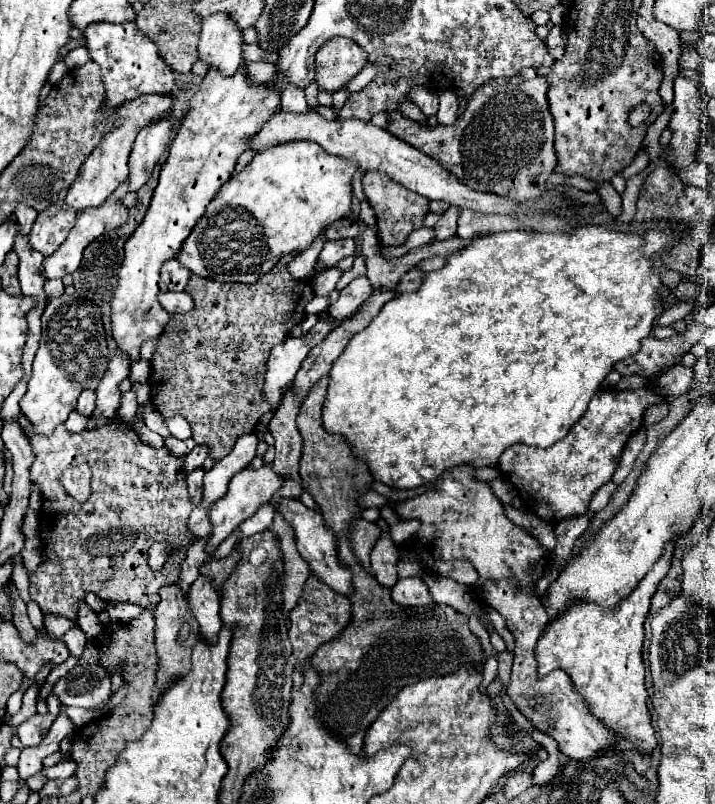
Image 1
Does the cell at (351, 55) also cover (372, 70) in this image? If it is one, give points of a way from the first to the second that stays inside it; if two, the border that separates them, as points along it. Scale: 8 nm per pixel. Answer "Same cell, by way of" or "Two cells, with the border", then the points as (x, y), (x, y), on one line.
Two cells, with the border (345, 87), (366, 66), (366, 63), (369, 62)

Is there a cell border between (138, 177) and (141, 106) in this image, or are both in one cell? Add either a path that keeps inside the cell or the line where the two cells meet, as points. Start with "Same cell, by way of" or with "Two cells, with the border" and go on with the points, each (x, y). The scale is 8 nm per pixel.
Two cells, with the border (129, 178), (129, 156), (140, 129), (149, 125), (152, 121), (165, 117), (165, 114), (171, 110)

